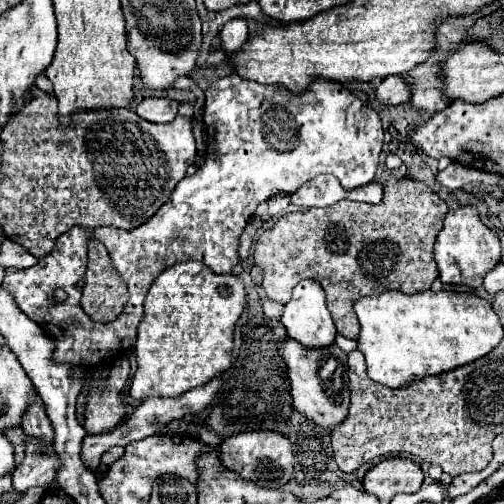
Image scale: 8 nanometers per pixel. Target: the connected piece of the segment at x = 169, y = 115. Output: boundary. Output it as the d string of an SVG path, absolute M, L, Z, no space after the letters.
M145 97L137 105L137 115L151 123L169 123L177 117L179 103L169 97Z

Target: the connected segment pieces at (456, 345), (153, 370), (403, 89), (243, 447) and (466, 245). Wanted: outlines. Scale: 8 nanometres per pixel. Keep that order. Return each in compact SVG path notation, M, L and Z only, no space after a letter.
M429 289L429 291L407 295L403 291L385 291L381 295L359 299L353 309L361 323L361 331L357 337L357 349L365 355L367 375L375 383L381 383L393 389L405 387L405 383L411 383L417 377L451 371L455 367L467 365L487 355L491 349L497 347L501 333L503 333L503 327L499 323L499 317L491 309L491 303L471 293L455 293L455 291L435 293Z
M183 261L161 271L161 275L149 287L149 293L145 297L145 313L137 327L137 371L129 395L133 399L179 397L181 393L211 381L219 371L227 371L233 357L233 327L243 313L245 303L247 293L239 277L217 275L201 261Z
M385 77L375 89L375 97L381 105L401 105L409 99L409 89L401 77Z
M243 431L241 435L233 435L219 445L219 459L223 467L235 471L239 477L253 481L259 487L281 489L293 475L295 457L291 449L291 441L277 431Z
M463 205L447 211L441 233L435 241L435 263L443 283L481 287L483 277L501 261L501 245L497 235L481 221L477 207Z

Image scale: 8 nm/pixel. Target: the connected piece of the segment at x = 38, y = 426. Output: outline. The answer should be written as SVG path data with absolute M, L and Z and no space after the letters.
M33 391L31 403L25 409L23 427L25 427L25 433L31 437L41 437L43 441L47 439L47 443L53 441L53 429L51 429L47 415L45 415L45 407L43 407L43 401L41 401L37 391Z

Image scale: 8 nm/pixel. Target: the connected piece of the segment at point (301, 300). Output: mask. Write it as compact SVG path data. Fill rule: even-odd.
M303 279L293 289L291 301L283 311L287 333L305 347L325 347L335 339L335 325L325 305L325 293L313 279Z

